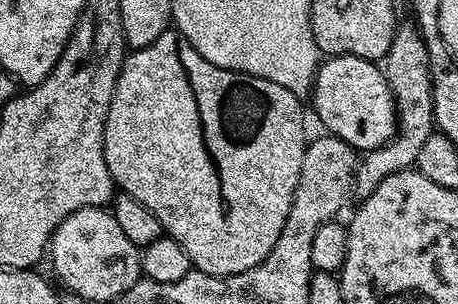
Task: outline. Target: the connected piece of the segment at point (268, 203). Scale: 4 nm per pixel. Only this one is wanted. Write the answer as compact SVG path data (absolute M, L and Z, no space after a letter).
M176 30L164 32L159 34L159 38L155 38L155 42L151 42L151 46L132 49L121 64L121 73L115 82L115 94L107 110L103 134L107 170L114 185L124 195L135 198L135 202L143 202L143 206L147 206L147 210L151 210L151 214L159 218L162 233L186 251L187 258L196 271L206 272L212 276L234 276L243 270L259 266L259 262L263 262L267 254L271 254L287 222L293 195L299 186L299 170L303 170L303 154L307 143L307 129L301 104L299 97L291 90L279 86L279 82L215 66L207 62L207 58L203 58L203 54L199 54L199 50L195 50L195 46L191 46L191 42L187 42L180 32Z

